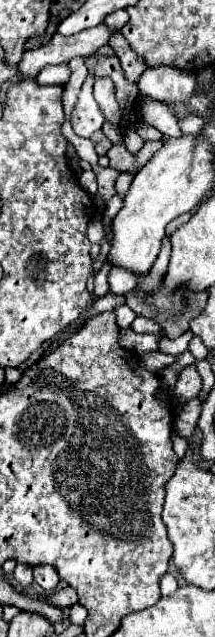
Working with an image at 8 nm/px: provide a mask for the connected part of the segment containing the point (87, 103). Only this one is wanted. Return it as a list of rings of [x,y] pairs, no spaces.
[[[88,75],[80,95],[78,95],[78,101],[74,105],[74,111],[72,111],[72,129],[76,135],[80,137],[90,137],[94,131],[98,131],[102,125],[104,125],[104,115],[92,95],[92,77]]]

